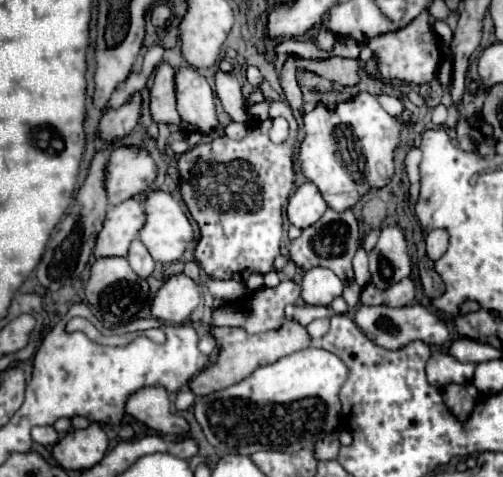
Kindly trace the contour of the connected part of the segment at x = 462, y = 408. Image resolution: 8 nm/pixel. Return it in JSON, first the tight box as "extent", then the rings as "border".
{"extent":[442,383,478,421],"border":[[[450,383],[442,389],[442,397],[444,397],[444,403],[450,409],[450,413],[458,421],[466,421],[478,401],[478,391],[476,391],[476,387],[472,387],[472,383],[464,383],[464,385]]]}

